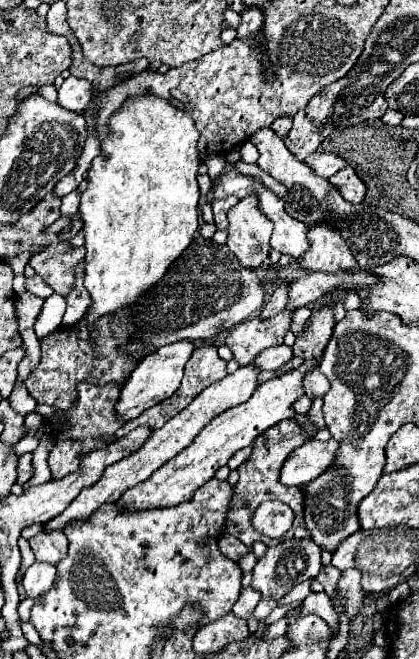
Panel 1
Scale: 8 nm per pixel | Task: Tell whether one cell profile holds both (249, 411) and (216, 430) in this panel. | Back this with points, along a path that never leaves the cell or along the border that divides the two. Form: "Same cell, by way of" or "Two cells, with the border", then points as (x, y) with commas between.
Same cell, by way of (235, 429)

